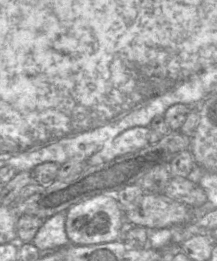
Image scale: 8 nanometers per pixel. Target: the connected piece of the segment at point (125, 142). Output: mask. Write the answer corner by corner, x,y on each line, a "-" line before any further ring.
134,127
116,136
110,143
106,143
101,150
87,159
88,166
99,165
114,158
138,151
154,144
162,136
157,135
149,127

